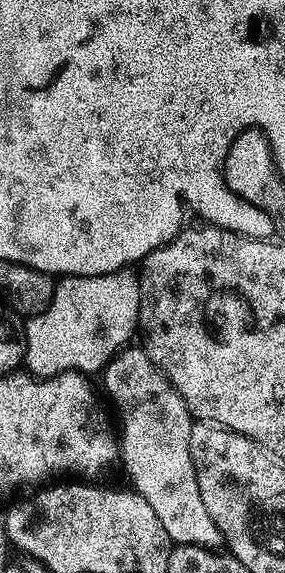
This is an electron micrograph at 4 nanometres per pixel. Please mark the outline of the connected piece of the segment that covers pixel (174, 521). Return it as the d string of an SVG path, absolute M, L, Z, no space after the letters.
M121 349L116 357L108 361L102 371L104 390L112 397L114 405L120 409L120 430L118 429L118 462L124 465L128 473L131 489L141 494L154 508L162 528L171 536L173 543L182 545L198 545L216 548L222 539L210 512L206 512L206 504L202 504L202 492L198 492L198 480L194 460L190 456L190 432L193 417L188 411L188 403L183 396L172 387L172 381L164 375L160 367L153 364L147 349Z

